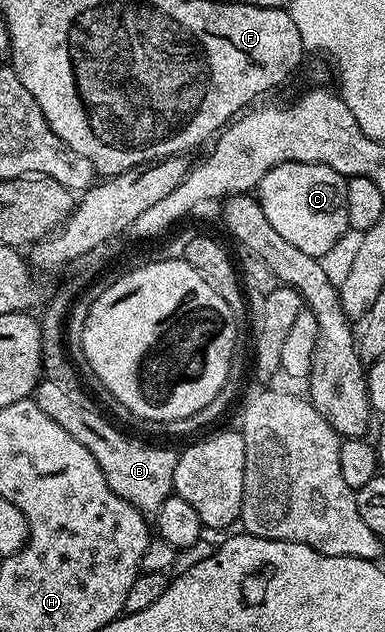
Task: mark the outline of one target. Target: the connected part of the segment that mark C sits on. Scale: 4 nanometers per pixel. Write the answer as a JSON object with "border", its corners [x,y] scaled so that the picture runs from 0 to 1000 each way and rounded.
{"border":[[[751,255],[699,267],[668,297],[668,313],[699,356],[751,381],[771,388],[782,400],[842,407],[881,384],[891,370],[904,370],[896,305],[901,283],[855,261]]]}

